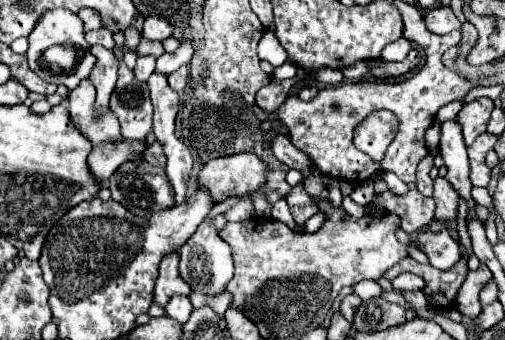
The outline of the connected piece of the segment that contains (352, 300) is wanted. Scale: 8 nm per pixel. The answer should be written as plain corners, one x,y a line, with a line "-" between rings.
347,295
343,301
341,301
341,313
343,313
343,317
347,319
347,321
353,321
353,317
355,317
355,311
357,311
357,307
361,305
361,297
359,295

